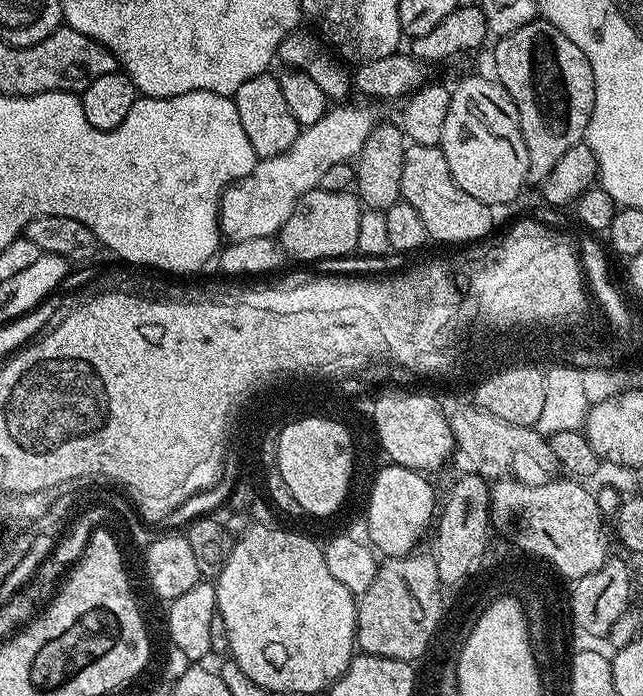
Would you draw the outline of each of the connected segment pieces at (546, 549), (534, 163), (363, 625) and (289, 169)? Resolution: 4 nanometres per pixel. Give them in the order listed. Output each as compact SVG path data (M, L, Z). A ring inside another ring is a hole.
M501 478L490 488L490 515L498 524L508 520L518 520L518 540L530 552L550 556L558 564L562 577L577 581L595 570L600 570L609 559L608 540L604 532L603 517L595 495L583 488L581 481L576 478L557 478L547 480L544 484L523 484L521 480Z
M543 18L531 20L510 35L499 37L495 43L494 76L518 110L528 155L527 183L539 186L546 174L554 170L558 158L562 158L570 146L585 139L594 110L594 70L590 70L586 54L582 54L562 30Z
M423 550L406 556L393 556L381 559L374 574L374 582L371 584L370 590L366 590L358 598L356 606L356 648L365 656L381 656L382 658L390 658L391 660L395 660L398 656L415 656L417 652L420 652L420 649L424 648L425 640L429 640L429 632L432 630L433 624L436 623L437 595L440 590L440 587L436 584L437 581L436 557L429 553L427 556Z
M344 102L329 107L328 113L318 118L314 126L303 129L299 138L282 154L257 159L255 172L246 180L248 197L244 204L239 204L236 200L229 204L228 201L221 203L220 231L229 241L275 237L286 218L290 218L300 197L320 187L322 174L326 174L330 166L355 161L362 146L376 129L378 117L374 109L352 103Z

